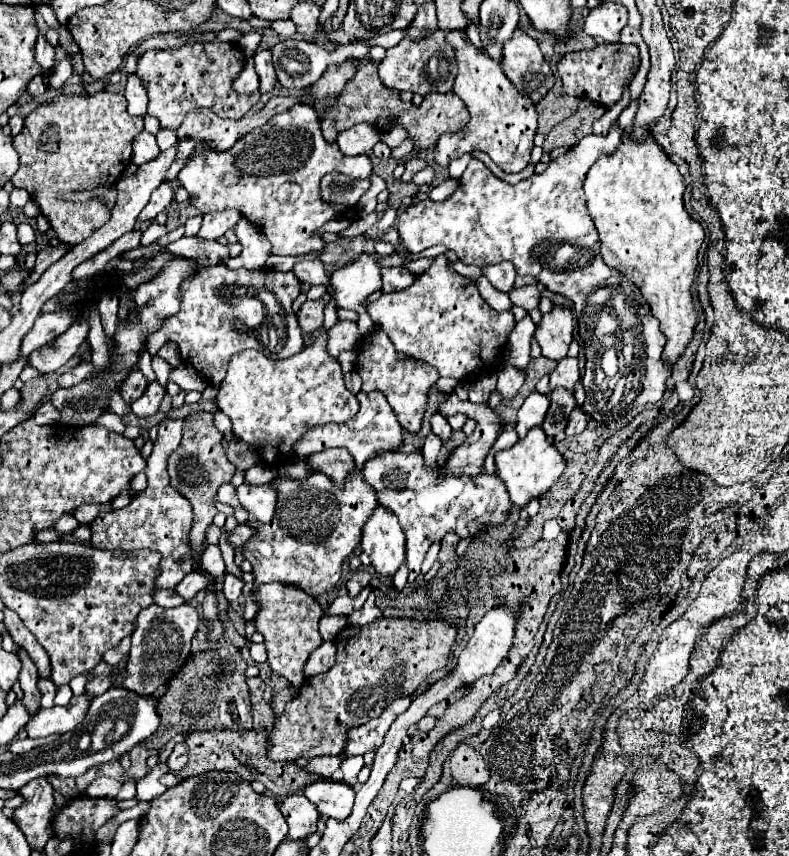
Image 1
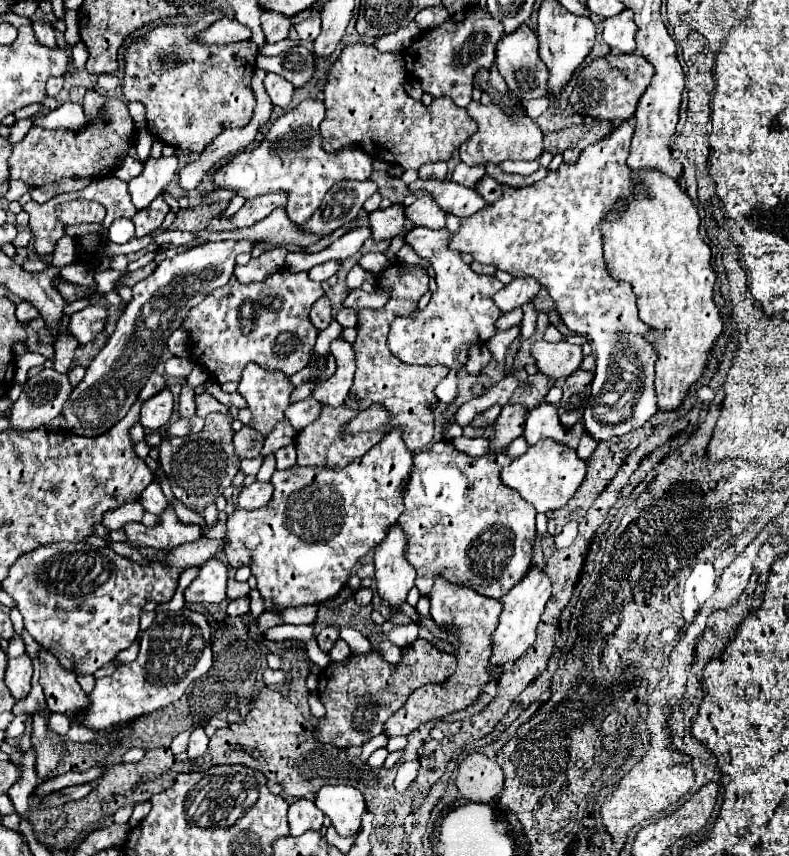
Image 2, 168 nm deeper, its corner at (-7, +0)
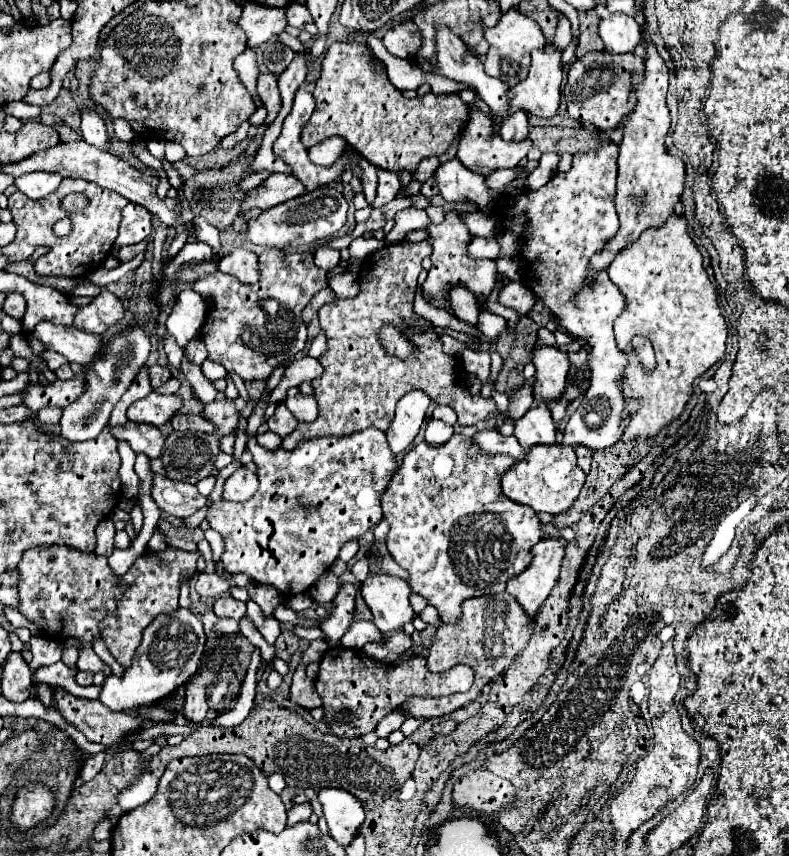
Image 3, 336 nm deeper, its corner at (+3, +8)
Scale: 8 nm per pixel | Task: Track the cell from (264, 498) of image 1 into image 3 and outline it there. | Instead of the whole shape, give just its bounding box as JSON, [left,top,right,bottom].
[222,466,258,502]

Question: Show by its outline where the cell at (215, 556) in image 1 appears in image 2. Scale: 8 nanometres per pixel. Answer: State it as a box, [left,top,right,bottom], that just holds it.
[184,558,228,604]

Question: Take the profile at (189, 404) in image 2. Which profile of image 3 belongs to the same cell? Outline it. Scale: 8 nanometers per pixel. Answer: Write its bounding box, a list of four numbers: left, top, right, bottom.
[164,334,184,374]

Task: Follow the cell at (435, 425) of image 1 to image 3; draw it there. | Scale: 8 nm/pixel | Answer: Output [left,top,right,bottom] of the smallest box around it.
[472,428,526,460]

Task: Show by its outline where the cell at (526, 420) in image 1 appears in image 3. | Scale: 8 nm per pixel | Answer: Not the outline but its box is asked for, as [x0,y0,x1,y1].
[514,404,556,450]

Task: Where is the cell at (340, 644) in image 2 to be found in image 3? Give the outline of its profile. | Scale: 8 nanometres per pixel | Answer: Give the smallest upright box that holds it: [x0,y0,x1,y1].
[320,584,356,644]

